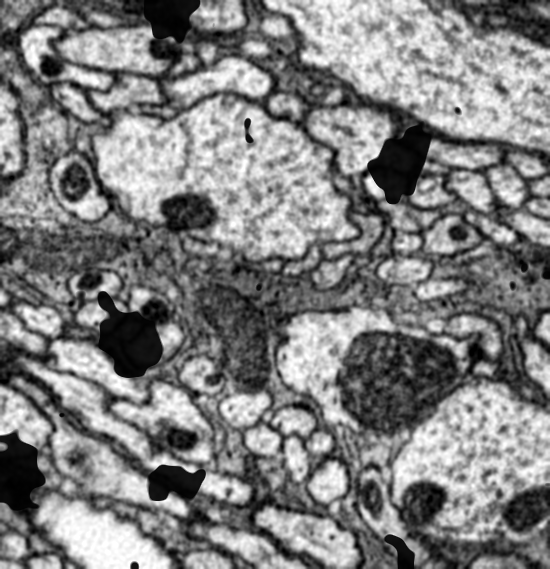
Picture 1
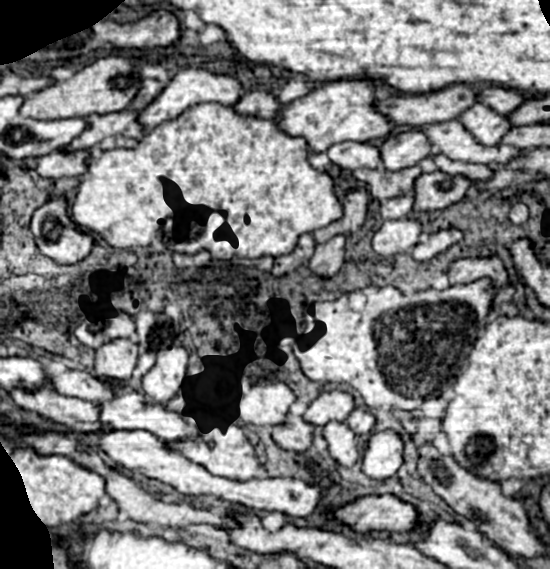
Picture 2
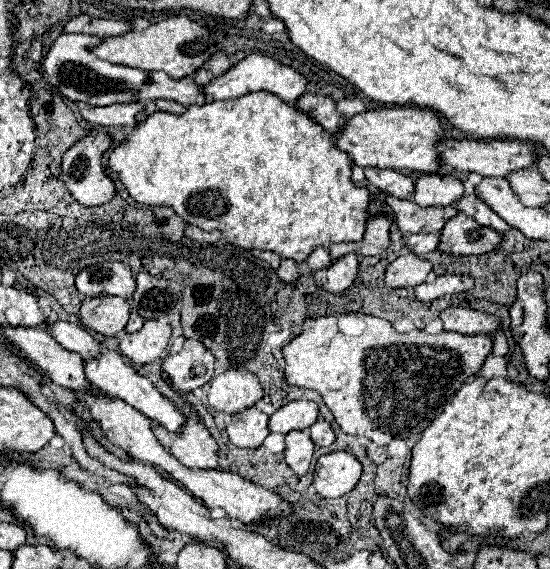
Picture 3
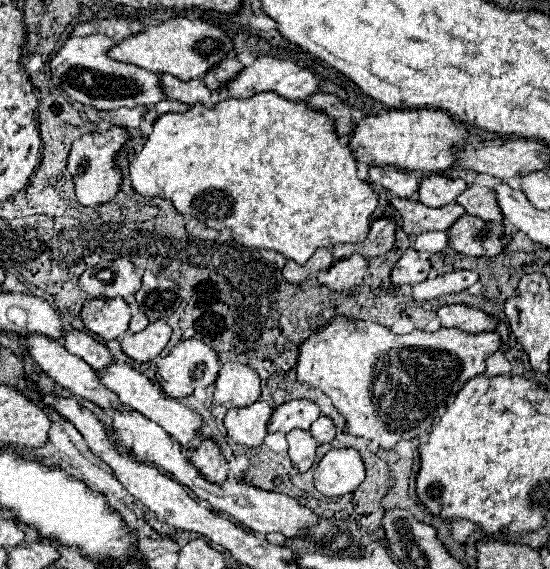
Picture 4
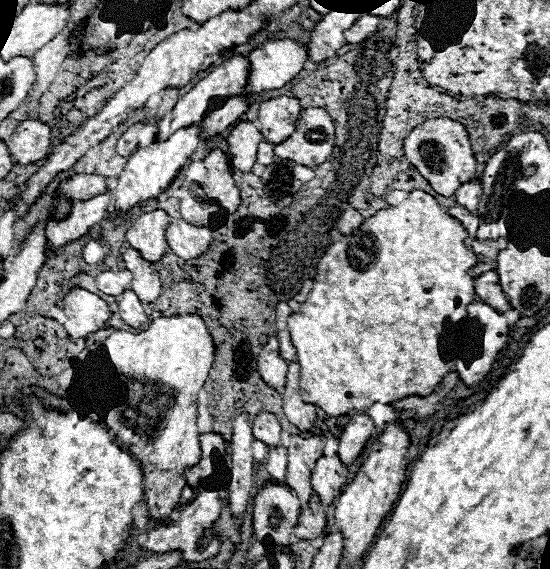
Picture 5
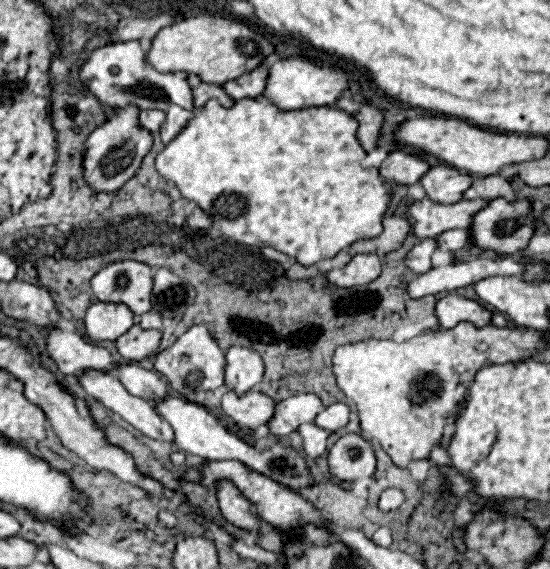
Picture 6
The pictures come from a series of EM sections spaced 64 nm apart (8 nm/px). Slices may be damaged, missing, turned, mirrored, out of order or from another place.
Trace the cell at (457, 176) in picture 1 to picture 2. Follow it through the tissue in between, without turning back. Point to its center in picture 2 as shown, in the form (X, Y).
(452, 138)

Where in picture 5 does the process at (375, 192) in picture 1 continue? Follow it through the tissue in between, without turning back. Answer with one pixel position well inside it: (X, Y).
(357, 434)

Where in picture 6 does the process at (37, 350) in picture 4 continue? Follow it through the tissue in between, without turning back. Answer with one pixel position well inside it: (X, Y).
(104, 387)

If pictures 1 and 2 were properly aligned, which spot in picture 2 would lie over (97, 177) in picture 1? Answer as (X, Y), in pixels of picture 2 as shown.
(71, 222)

